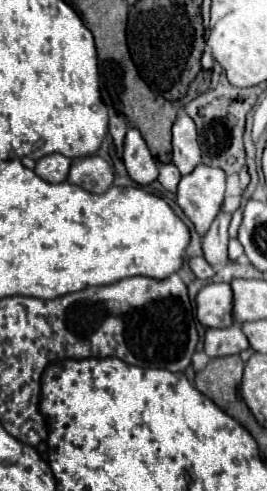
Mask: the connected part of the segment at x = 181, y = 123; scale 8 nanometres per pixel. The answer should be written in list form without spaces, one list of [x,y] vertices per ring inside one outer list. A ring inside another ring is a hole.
[[[181,113],[173,123],[173,163],[187,175],[201,163],[201,151],[197,145],[197,129],[189,115]]]

